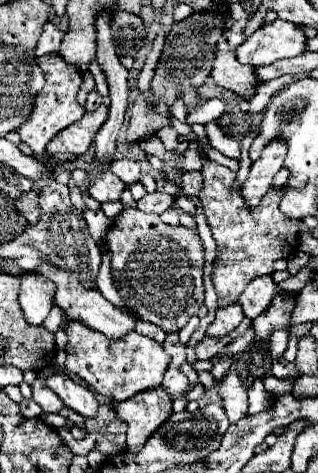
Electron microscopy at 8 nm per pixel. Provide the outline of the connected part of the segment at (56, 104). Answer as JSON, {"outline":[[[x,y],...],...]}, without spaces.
{"outline":[[[57,54],[41,56],[41,58],[37,58],[37,64],[41,66],[41,70],[45,74],[45,86],[39,92],[39,96],[35,98],[35,108],[33,108],[31,118],[17,132],[19,132],[21,140],[25,144],[29,144],[33,154],[39,156],[45,152],[45,146],[55,138],[57,132],[61,132],[63,128],[67,128],[73,122],[83,118],[85,108],[77,102],[77,92],[81,86],[79,70],[69,70],[69,66],[65,66],[65,60],[61,60]]]}

